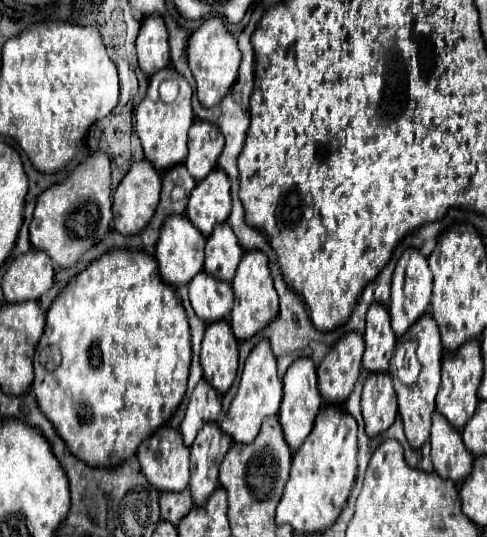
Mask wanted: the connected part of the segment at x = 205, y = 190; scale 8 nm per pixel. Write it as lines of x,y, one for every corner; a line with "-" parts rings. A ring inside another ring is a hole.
215,169
189,195
187,217
207,237
217,223
225,223
231,211
229,179
225,171

